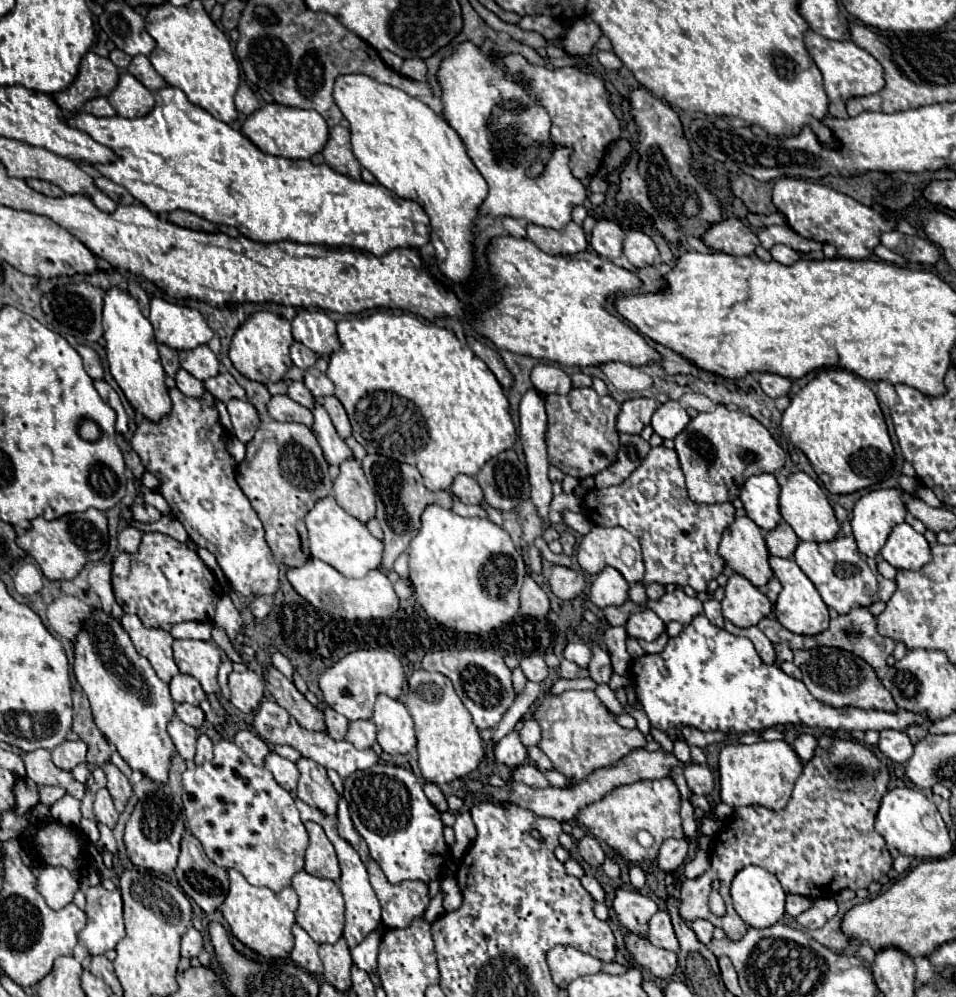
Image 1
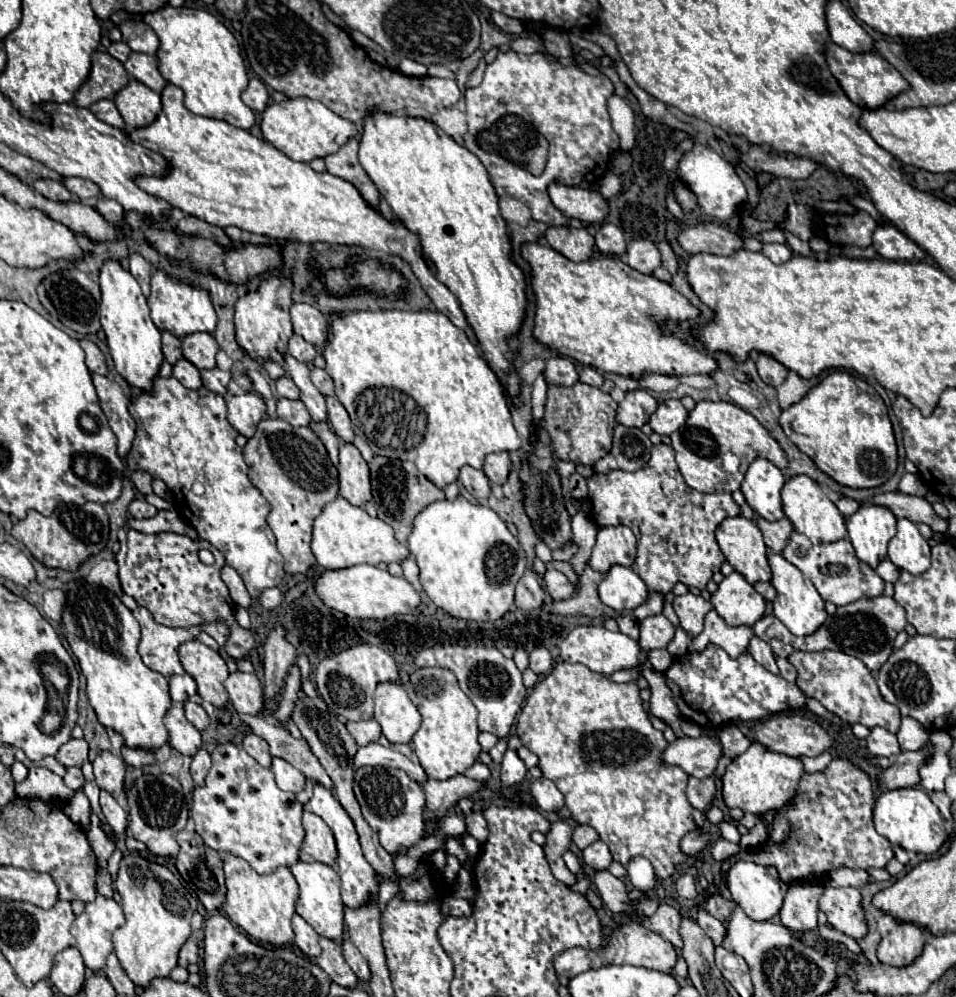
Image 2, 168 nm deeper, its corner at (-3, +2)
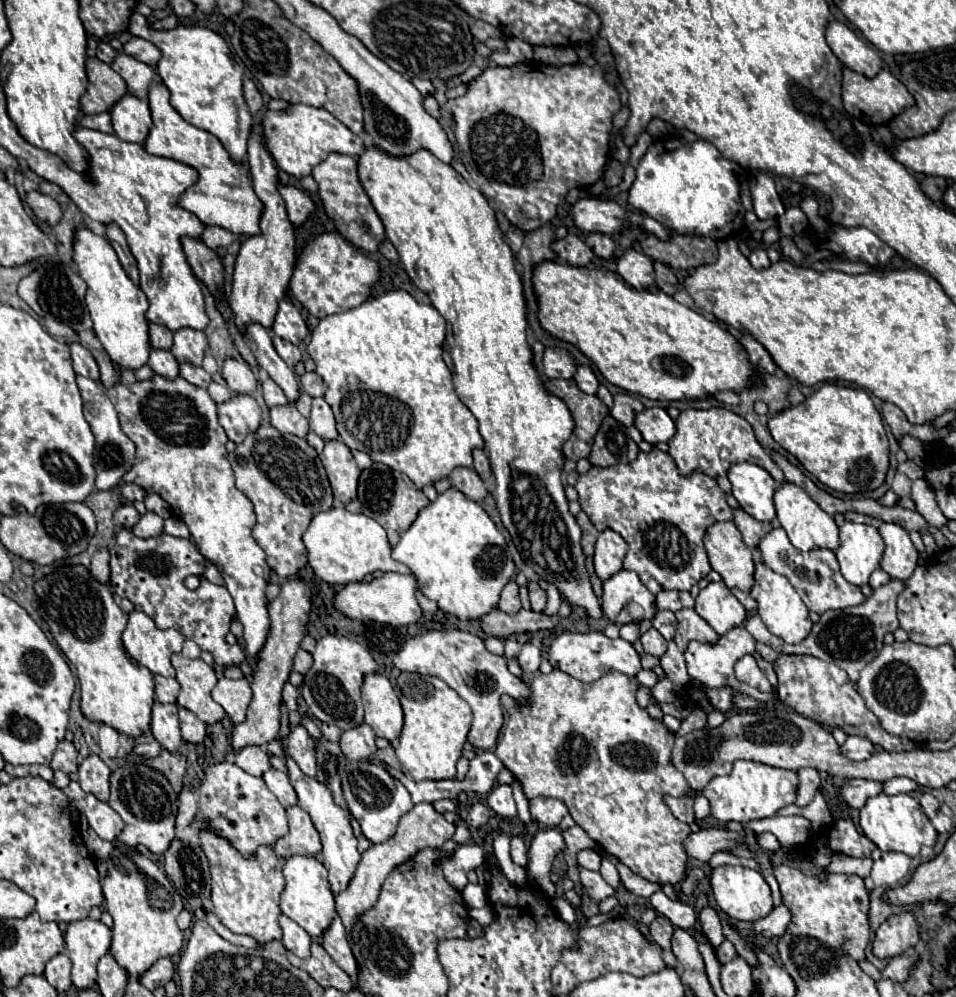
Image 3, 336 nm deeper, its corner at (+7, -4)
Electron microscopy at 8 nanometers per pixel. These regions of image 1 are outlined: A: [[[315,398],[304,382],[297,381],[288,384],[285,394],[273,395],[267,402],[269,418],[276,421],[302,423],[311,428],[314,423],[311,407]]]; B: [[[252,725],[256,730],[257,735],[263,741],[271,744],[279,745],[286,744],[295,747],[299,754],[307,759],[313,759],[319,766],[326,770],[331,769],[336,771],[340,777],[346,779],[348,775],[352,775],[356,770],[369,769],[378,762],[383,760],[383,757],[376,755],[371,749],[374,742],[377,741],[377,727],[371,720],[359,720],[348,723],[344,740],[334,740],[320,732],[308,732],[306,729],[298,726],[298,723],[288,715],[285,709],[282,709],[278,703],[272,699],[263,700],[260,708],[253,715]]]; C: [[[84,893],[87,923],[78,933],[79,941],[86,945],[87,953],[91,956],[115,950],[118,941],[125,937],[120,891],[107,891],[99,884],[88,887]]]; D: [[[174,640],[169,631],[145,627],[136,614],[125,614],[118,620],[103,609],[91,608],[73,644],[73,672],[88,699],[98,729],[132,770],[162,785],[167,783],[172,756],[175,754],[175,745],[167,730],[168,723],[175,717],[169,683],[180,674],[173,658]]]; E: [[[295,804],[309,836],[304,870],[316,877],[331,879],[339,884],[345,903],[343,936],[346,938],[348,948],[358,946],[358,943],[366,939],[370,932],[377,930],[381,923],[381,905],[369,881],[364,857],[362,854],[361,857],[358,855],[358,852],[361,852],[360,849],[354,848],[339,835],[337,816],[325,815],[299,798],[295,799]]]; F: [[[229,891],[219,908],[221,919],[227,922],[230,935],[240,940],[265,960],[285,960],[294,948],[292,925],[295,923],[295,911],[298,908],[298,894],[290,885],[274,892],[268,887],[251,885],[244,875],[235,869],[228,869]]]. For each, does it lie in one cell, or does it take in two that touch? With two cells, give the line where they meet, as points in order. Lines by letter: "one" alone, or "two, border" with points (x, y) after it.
A: two, border (284, 394), (297, 402), (310, 409)
B: two, border (344, 740), (351, 742), (359, 749), (370, 748)
C: one
D: two, border (119, 620), (135, 649), (168, 684)
E: two, border (304, 822), (306, 820), (315, 821), (330, 841), (335, 851), (340, 871), (338, 882)
F: one

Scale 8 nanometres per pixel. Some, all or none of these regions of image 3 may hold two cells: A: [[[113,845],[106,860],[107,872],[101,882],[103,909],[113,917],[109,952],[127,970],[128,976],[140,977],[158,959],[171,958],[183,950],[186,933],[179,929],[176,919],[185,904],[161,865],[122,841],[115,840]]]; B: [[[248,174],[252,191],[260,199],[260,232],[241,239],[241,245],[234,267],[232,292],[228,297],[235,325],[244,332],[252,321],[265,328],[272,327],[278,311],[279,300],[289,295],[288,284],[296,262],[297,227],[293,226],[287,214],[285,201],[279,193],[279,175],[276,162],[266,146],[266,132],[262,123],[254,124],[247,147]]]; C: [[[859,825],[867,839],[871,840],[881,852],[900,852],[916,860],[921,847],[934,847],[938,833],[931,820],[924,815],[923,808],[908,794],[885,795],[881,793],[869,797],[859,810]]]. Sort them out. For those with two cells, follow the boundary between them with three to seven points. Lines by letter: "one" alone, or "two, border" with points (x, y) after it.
A: one
B: one
C: one

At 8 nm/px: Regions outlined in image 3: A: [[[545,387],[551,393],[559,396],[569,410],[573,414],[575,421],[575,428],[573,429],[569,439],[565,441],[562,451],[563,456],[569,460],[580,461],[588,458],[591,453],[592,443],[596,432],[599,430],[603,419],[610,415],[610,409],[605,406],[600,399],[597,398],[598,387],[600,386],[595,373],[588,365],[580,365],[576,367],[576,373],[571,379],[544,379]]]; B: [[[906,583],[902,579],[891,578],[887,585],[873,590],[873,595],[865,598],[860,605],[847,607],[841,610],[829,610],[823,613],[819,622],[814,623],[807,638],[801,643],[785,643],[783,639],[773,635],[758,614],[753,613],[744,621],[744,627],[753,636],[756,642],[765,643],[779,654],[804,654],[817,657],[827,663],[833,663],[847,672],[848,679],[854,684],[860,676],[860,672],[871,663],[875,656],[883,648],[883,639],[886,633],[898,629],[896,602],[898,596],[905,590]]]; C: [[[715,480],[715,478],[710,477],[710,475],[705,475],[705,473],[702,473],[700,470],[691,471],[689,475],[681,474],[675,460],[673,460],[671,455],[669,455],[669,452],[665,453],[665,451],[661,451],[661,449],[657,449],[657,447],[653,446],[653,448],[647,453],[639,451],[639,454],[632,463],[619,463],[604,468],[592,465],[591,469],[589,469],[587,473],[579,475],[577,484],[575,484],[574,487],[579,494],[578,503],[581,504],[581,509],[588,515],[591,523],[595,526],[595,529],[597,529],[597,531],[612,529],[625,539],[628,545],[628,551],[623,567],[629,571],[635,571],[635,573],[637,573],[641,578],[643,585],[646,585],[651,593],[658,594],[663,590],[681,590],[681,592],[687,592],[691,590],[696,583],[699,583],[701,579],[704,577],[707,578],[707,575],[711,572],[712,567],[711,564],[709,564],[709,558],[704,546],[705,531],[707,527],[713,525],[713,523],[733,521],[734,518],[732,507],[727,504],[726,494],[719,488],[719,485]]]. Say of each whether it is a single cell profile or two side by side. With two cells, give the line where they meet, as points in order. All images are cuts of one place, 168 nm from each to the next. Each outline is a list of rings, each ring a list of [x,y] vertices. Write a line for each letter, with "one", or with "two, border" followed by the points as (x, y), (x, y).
A: two, border (571, 378), (581, 390), (595, 394)
B: one
C: one

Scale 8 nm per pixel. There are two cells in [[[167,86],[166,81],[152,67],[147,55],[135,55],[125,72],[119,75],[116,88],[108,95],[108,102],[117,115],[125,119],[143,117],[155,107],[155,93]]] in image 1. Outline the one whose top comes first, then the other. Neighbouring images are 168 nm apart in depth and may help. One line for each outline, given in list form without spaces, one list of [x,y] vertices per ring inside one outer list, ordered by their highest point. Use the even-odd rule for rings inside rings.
[[[135,55],[135,57],[132,57],[125,72],[136,77],[146,89],[149,89],[154,94],[156,91],[163,89],[164,86],[167,86],[166,81],[152,67],[147,55]]]
[[[127,72],[119,75],[116,88],[108,95],[108,102],[117,115],[131,120],[148,115],[156,103],[155,94]]]

